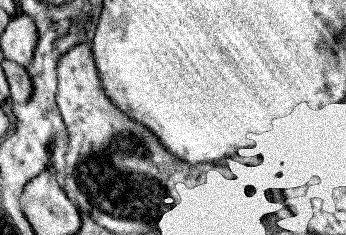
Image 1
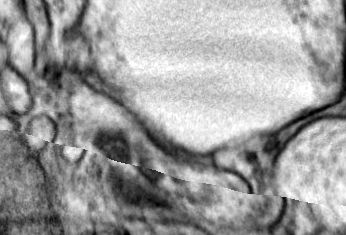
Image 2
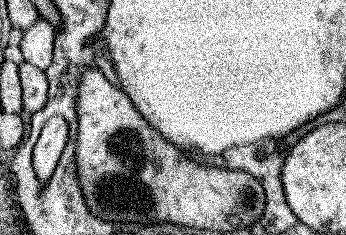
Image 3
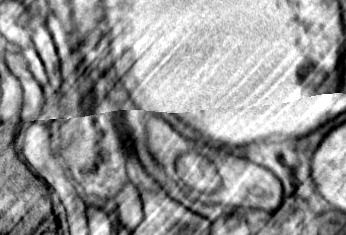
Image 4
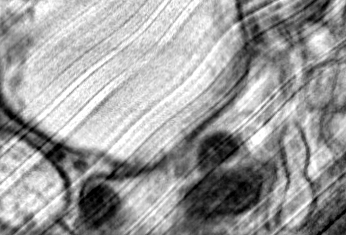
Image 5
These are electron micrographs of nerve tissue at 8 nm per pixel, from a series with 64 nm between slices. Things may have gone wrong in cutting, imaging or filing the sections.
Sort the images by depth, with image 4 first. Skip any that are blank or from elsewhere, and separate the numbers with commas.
4, 2, 3, 5, 1

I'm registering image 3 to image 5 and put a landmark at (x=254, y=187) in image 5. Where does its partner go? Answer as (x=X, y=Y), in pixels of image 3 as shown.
(x=88, y=192)

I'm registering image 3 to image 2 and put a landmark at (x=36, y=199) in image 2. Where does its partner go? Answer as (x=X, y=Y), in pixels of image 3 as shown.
(x=9, y=202)

